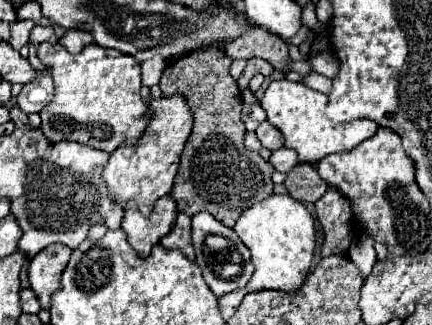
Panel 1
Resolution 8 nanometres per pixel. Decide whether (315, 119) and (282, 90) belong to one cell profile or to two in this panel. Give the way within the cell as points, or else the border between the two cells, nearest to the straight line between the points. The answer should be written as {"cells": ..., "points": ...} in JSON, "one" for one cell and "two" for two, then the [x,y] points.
{"cells":"one","points":[[303,102]]}

